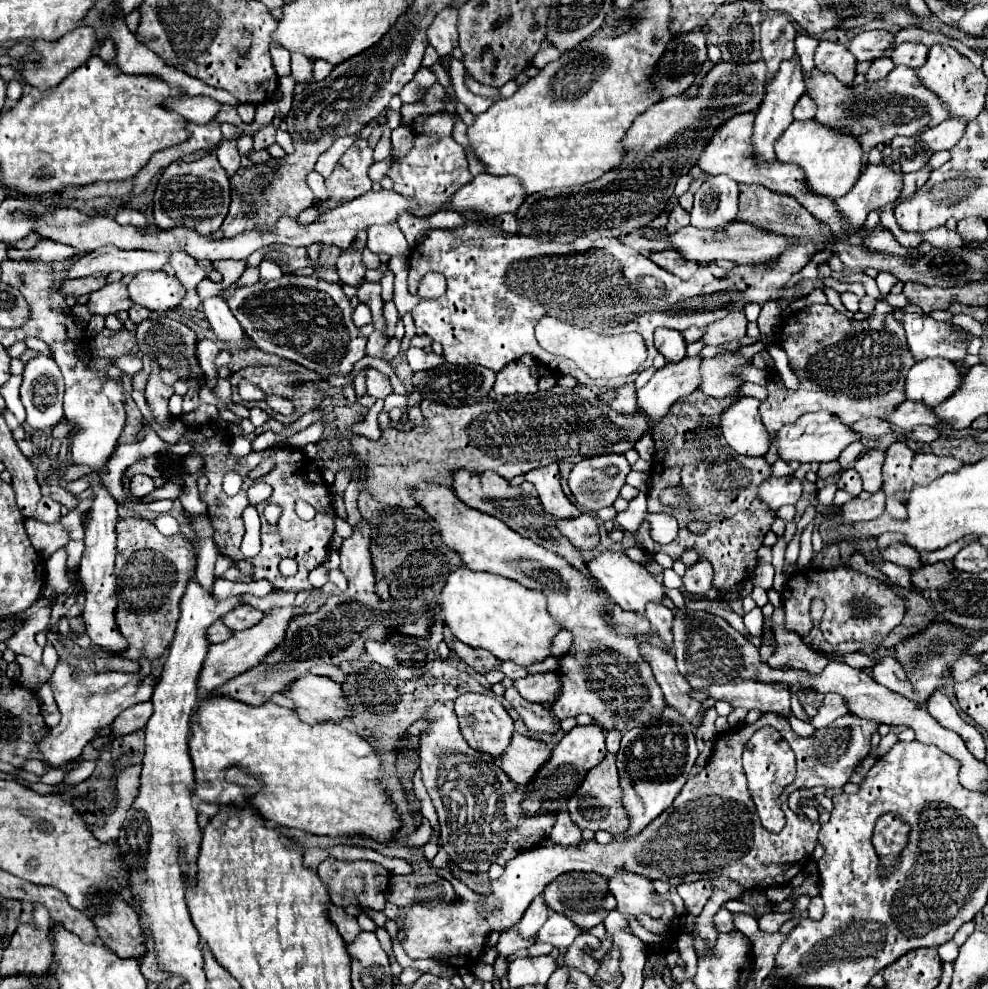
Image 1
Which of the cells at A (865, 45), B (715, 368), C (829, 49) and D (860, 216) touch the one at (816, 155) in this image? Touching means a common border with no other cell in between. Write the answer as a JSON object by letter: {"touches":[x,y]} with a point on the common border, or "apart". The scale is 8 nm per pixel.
{"A":"apart","B":"apart","C":"apart","D":{"touches":[850,188]}}

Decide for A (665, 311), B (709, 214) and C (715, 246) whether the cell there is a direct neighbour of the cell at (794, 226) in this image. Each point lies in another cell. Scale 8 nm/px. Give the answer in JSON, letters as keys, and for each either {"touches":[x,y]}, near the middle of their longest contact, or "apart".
{"A":{"touches":[801,235]},"B":{"touches":[738,202]},"C":{"touches":[761,228]}}

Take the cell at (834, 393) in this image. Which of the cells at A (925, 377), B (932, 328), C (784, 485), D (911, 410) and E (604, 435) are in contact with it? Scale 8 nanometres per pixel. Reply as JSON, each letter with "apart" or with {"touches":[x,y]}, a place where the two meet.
{"A":{"touches":[904,381]},"B":{"touches":[906,342]},"C":"apart","D":{"touches":[893,409]},"E":"apart"}

